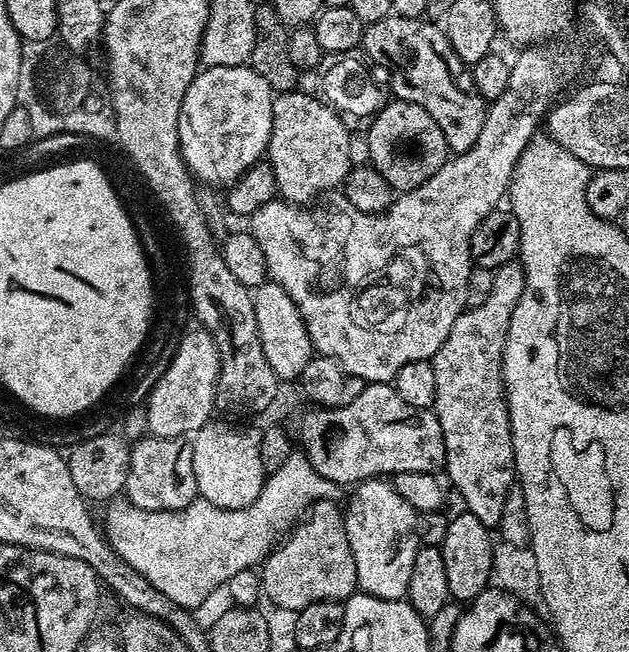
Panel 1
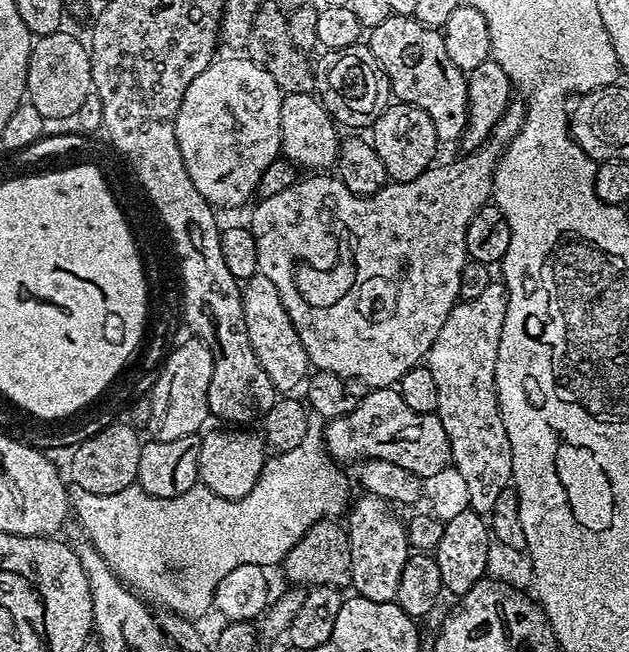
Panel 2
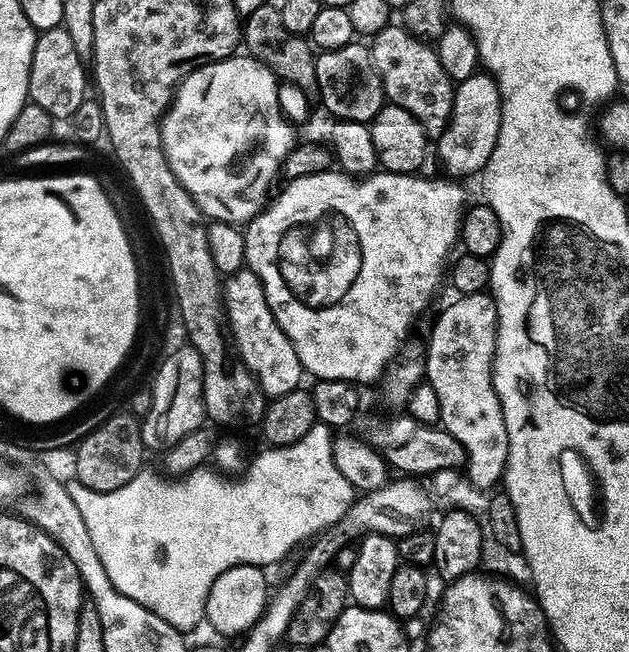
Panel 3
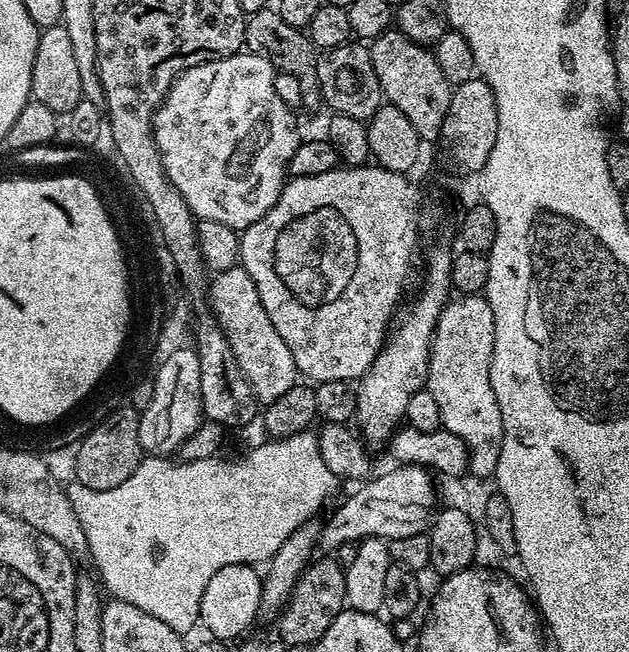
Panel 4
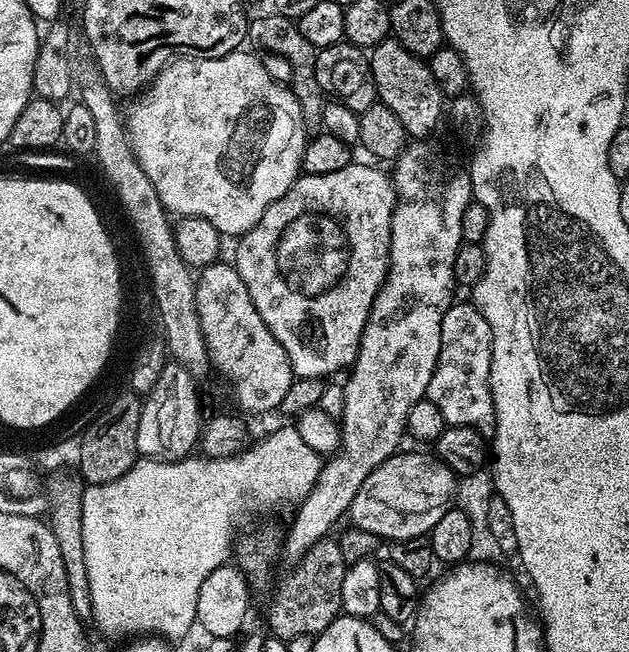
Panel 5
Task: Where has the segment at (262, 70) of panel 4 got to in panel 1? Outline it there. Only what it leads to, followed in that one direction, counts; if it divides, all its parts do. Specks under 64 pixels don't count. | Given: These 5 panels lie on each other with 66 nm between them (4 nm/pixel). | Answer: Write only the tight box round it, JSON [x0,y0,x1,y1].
[178,64,274,190]

